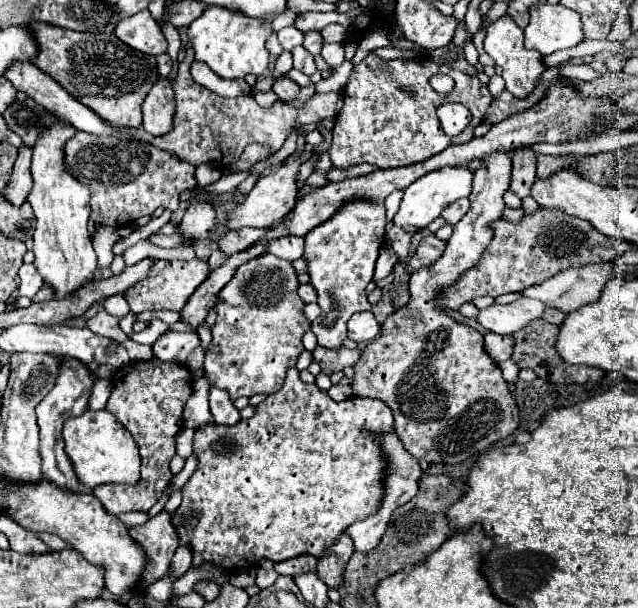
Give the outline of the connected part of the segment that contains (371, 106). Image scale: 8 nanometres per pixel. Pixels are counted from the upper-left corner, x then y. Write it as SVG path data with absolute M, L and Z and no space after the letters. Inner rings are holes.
M369 54L355 64L349 84L343 88L343 108L337 114L333 144L329 148L331 162L335 168L349 168L363 162L377 168L399 168L423 162L443 152L447 146L469 142L491 100L493 96L489 88L475 76L467 76L455 68L437 64L427 56L385 62L379 56ZM437 72L453 76L455 88L449 94L439 94L431 88L429 78ZM445 102L459 102L471 110L471 126L457 136L447 136L439 124L437 108Z

